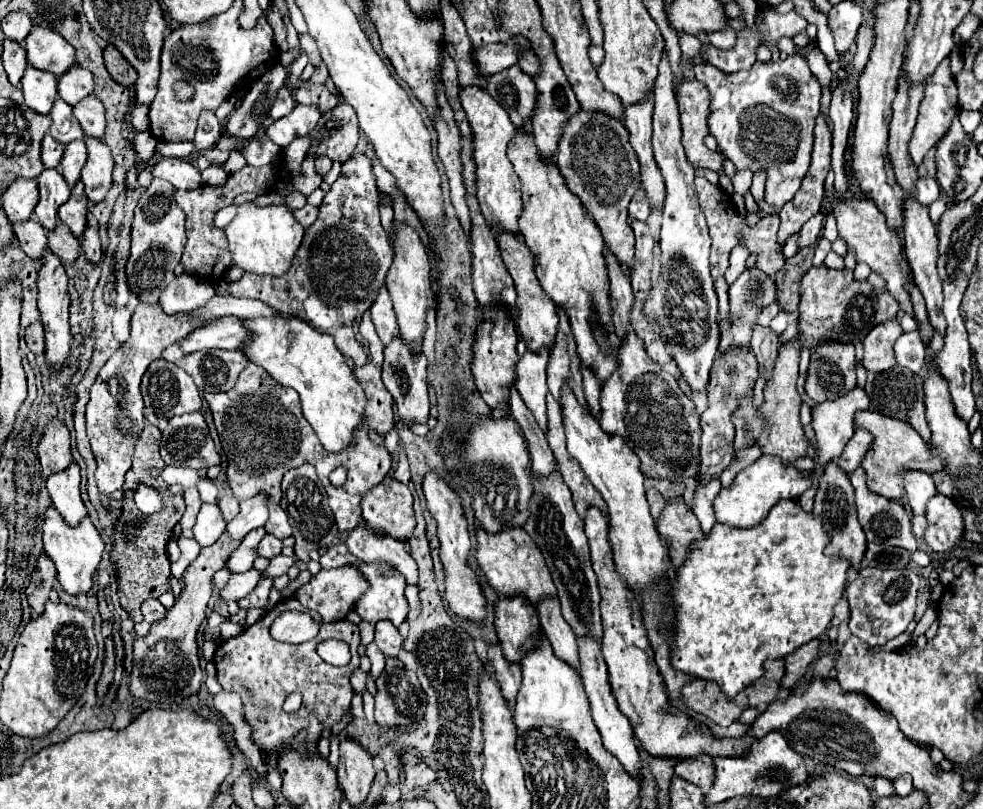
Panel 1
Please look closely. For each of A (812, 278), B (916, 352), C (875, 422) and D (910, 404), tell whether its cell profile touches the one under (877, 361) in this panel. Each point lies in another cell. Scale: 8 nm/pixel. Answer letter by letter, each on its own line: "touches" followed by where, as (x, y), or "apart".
A: touches (876, 325)
B: touches (893, 349)
C: apart
D: touches (884, 370)

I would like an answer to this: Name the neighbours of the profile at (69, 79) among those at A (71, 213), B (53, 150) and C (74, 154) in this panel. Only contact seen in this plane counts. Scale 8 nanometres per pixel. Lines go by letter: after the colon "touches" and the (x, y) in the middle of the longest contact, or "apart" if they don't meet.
A: apart
B: apart
C: apart

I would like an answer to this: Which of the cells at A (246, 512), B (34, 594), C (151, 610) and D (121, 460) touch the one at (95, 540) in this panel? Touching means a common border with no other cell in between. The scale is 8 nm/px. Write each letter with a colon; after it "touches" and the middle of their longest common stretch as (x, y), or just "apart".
A: apart
B: touches (55, 567)
C: apart
D: apart

